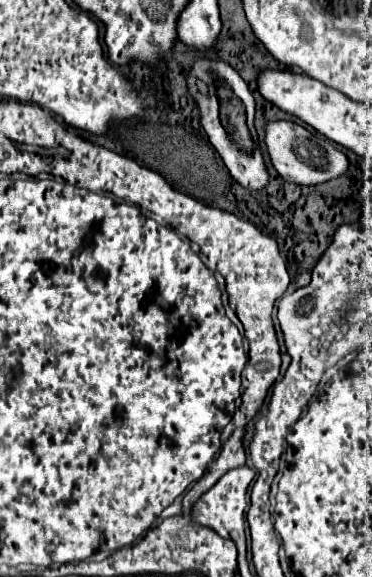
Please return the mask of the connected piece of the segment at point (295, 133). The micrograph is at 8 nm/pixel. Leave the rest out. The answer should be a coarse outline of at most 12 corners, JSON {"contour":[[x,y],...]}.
{"contour":[[269,121],[265,143],[277,173],[319,185],[349,159],[323,135]]}

